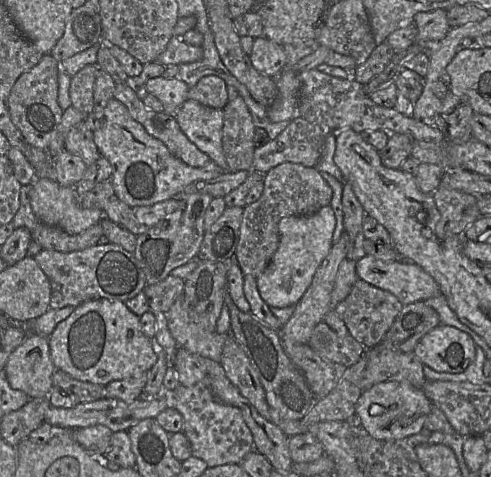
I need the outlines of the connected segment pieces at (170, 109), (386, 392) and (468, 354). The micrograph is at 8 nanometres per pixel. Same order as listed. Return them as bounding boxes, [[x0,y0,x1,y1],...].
[[144,77,189,118],[355,382,431,440],[414,325,475,373]]

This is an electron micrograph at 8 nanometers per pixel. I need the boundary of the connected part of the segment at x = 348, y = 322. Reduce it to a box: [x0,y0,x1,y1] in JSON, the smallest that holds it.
[335,279,402,349]

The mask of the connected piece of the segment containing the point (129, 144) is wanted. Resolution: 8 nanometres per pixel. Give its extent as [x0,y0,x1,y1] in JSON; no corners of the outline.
[93,98,224,207]

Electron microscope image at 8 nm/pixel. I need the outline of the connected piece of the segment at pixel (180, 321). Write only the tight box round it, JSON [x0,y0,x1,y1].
[165,294,230,362]

